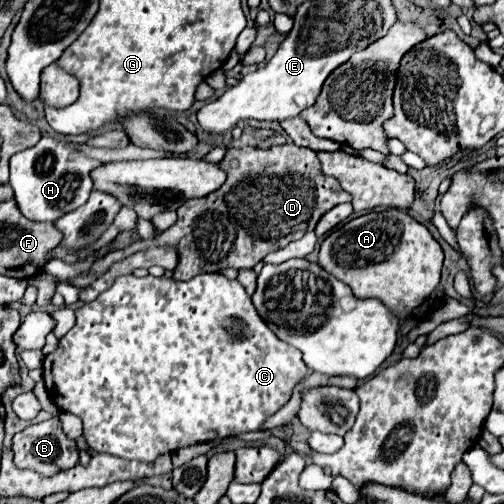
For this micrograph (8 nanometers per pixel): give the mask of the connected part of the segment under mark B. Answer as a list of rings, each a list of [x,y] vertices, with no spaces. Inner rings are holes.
[[[49,418],[17,432],[13,436],[13,452],[15,452],[15,464],[19,468],[35,470],[41,476],[55,476],[55,472],[69,470],[79,462],[79,450],[75,446],[75,440],[65,436],[59,418]]]

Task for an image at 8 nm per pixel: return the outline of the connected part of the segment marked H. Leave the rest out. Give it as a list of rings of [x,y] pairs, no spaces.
[[[41,136],[41,140],[27,148],[17,152],[11,158],[11,188],[15,192],[15,202],[23,216],[29,220],[43,220],[43,222],[55,222],[59,216],[83,206],[89,198],[89,192],[93,190],[91,170],[99,168],[103,162],[93,160],[65,140],[53,138],[53,136]]]

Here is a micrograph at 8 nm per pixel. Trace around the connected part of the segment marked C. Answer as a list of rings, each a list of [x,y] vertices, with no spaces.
[[[133,274],[119,276],[105,292],[101,292],[91,304],[83,304],[77,312],[77,324],[59,340],[59,348],[45,356],[43,360],[43,380],[51,400],[55,400],[57,408],[63,412],[71,412],[83,420],[83,436],[87,436],[89,448],[95,452],[105,452],[111,456],[119,456],[125,460],[141,460],[153,462],[157,456],[165,452],[175,452],[179,448],[211,442],[217,438],[227,438],[237,432],[259,430],[265,418],[275,414],[287,400],[291,398],[293,388],[305,378],[307,366],[301,360],[301,352],[285,342],[281,342],[255,312],[251,298],[245,288],[237,280],[227,280],[223,274],[199,274],[189,282],[177,282],[173,278],[155,278],[147,274],[145,278],[137,278]]]

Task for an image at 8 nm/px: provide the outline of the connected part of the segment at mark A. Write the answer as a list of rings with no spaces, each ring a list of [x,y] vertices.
[[[385,208],[333,228],[321,242],[317,264],[345,282],[357,298],[379,298],[393,314],[405,318],[439,286],[443,250],[431,232],[407,212]]]

